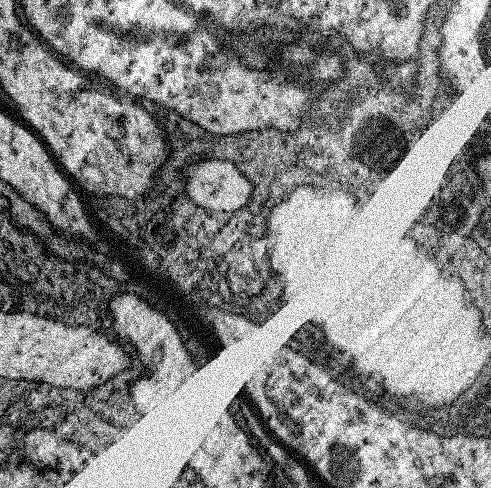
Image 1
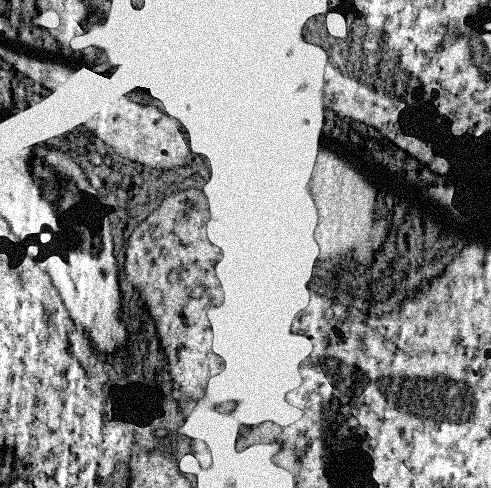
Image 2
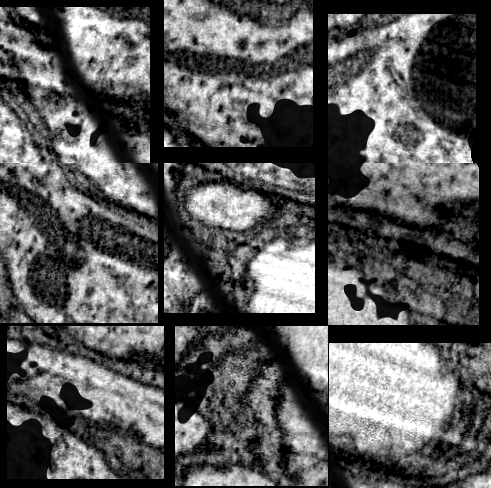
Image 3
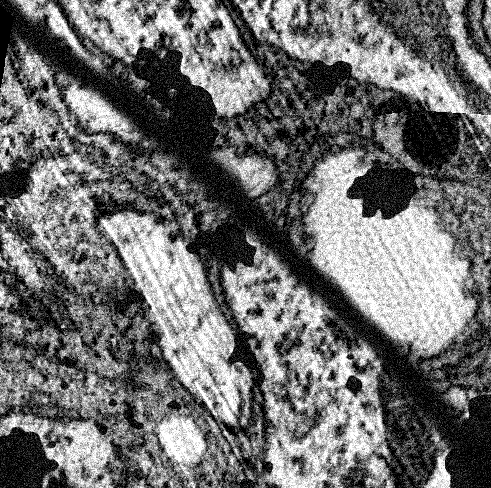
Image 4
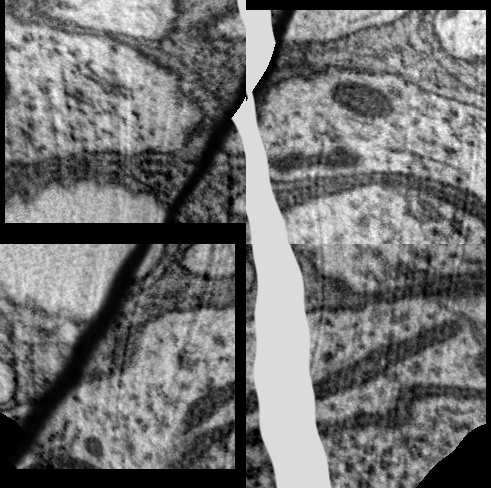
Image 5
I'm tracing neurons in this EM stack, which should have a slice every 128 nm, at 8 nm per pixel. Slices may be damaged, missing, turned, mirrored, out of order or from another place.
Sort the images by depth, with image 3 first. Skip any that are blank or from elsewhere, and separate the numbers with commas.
3, 5, 1, 4, 2

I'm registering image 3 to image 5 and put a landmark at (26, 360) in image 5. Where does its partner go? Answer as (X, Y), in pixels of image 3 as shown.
(438, 270)

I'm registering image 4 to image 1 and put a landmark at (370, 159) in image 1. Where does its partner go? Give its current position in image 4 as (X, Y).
(423, 151)

